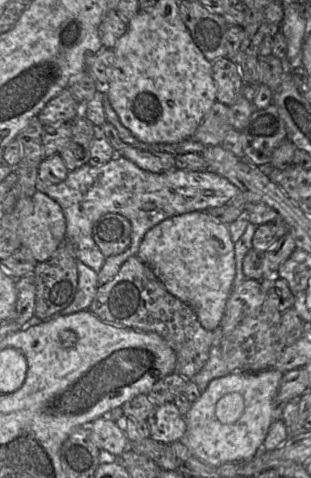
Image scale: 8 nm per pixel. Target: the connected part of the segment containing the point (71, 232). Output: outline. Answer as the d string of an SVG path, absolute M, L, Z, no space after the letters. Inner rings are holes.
M114 156L102 166L89 163L69 171L60 183L37 180L36 191L56 201L65 216L66 238L72 242L76 256L83 264L98 273L99 286L119 272L131 256L136 256L145 234L163 220L192 211L222 206L241 190L228 179L209 171L190 171L179 168L154 173L138 167L124 156ZM106 213L118 213L131 223L131 243L121 254L105 258L93 238L93 225Z

